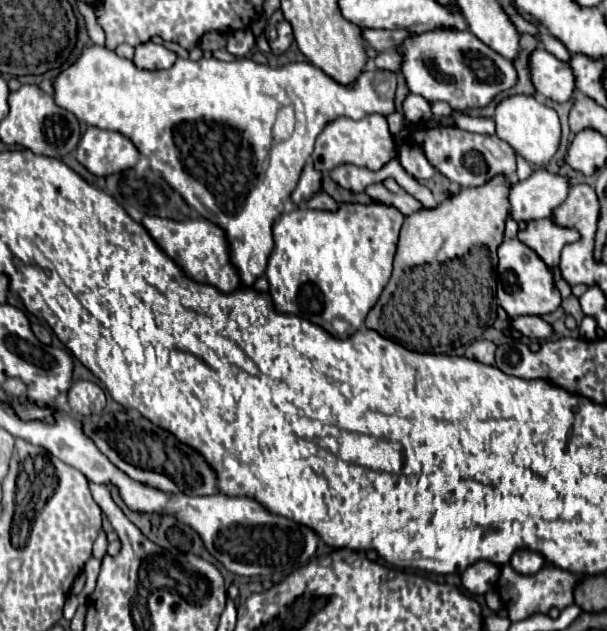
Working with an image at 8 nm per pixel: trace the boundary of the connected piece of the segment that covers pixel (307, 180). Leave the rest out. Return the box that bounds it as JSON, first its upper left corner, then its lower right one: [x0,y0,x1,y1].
[291,163,321,205]

